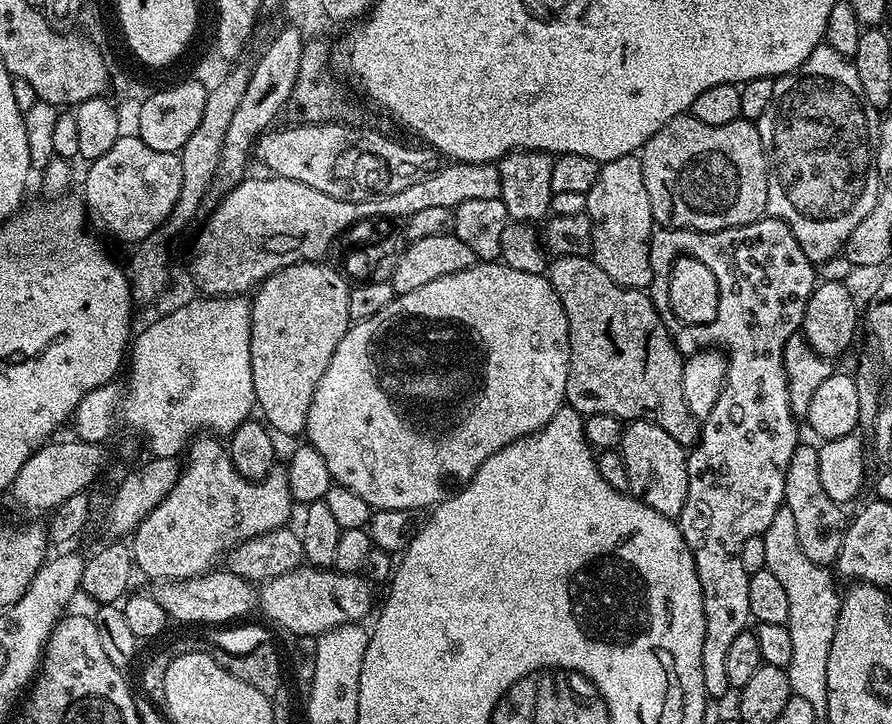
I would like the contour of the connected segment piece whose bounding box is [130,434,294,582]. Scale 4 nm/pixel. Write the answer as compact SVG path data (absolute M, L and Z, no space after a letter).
M200 434L189 443L186 449L188 464L180 469L178 482L174 488L146 514L146 518L137 526L130 536L130 547L135 567L144 576L149 576L149 581L163 582L166 580L189 580L195 576L202 576L213 571L216 564L225 559L232 549L237 548L242 542L254 538L258 534L266 534L275 528L285 527L292 516L294 501L292 487L288 481L287 471L277 466L272 469L266 478L261 480L248 480L234 466L228 456L228 449L220 444L215 435Z

